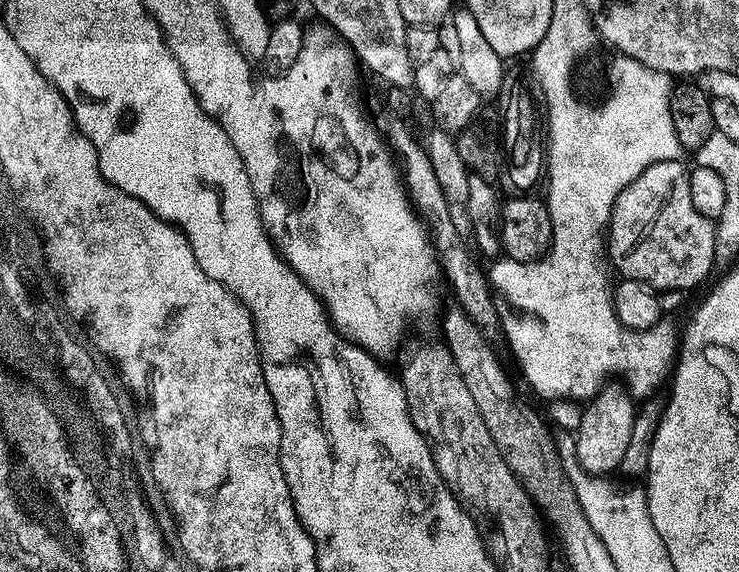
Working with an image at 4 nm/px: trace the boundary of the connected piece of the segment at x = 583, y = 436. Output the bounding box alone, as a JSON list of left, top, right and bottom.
[574,382,637,474]

